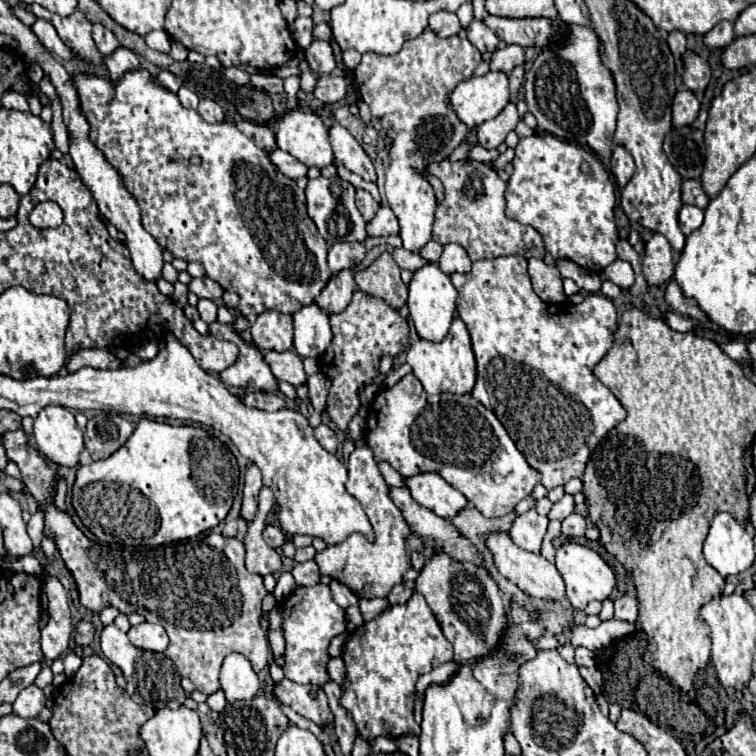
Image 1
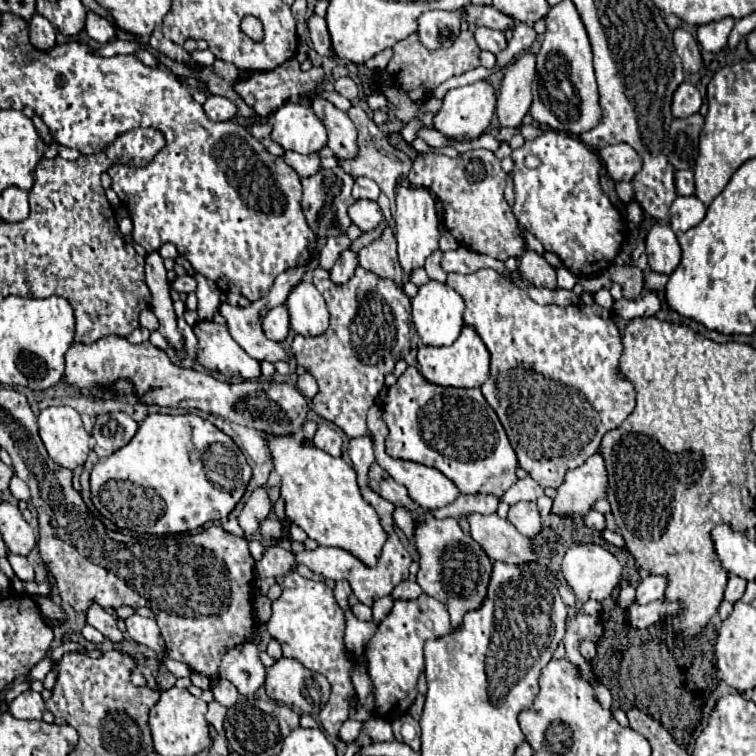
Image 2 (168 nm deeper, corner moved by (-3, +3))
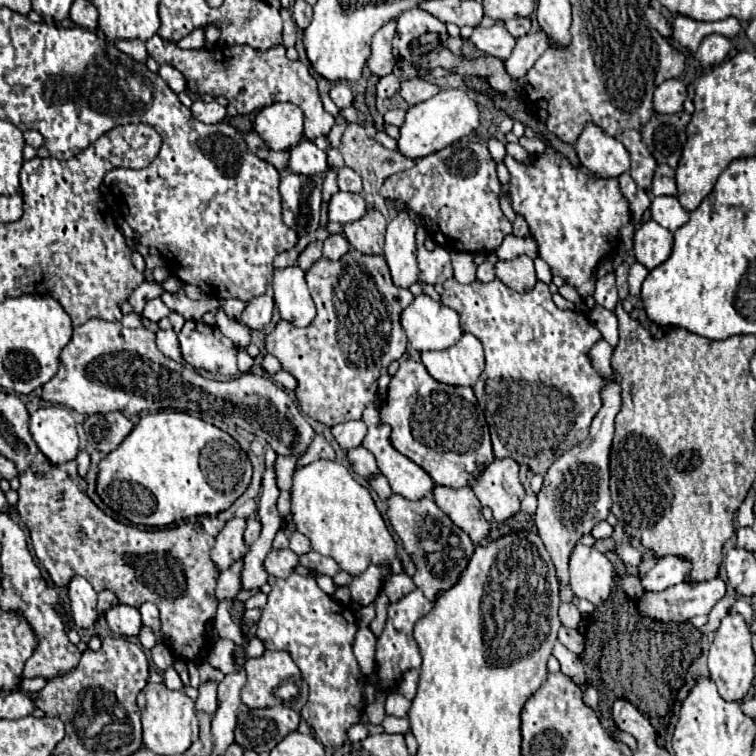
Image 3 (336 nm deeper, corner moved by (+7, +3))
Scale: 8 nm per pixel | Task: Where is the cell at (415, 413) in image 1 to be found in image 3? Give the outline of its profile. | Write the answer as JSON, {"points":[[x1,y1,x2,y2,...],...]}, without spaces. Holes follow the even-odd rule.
{"points":[[400,361,400,369,388,385,388,399,380,409,380,419,392,427,392,447,420,465,436,485,452,489,474,487,484,467,496,459,490,431,472,387,438,383,420,361]]}

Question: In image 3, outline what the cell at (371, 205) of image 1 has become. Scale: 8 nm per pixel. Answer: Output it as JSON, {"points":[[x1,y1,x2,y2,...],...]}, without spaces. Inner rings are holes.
{"points":[[342,167,338,171,338,185,340,185,340,191,350,191,350,193,362,191,362,179,350,167]]}

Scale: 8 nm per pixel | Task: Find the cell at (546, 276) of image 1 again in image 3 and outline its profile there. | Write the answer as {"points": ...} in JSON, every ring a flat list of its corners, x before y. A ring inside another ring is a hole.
{"points":[[520,255,510,261,498,261,496,263,496,277,510,289,518,293,528,293,536,285,536,271,534,261,526,255]]}

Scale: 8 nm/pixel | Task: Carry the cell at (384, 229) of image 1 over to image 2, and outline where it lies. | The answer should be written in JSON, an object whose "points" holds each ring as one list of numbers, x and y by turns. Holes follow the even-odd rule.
{"points":[[356,199,348,207,348,215,350,215,350,221,354,225,358,225,362,231,374,229,384,219,378,203,376,201,370,201,370,199]]}

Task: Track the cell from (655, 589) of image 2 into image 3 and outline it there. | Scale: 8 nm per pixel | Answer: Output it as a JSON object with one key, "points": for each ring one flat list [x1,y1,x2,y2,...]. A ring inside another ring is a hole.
{"points":[[664,557,640,579,644,591,664,591,670,585,682,583,688,577,688,563,676,557]]}

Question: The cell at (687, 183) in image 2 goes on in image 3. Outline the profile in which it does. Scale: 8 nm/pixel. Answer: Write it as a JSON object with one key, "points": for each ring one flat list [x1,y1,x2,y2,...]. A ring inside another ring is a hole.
{"points":[[658,165,652,181,652,195,676,195,676,179,670,165]]}

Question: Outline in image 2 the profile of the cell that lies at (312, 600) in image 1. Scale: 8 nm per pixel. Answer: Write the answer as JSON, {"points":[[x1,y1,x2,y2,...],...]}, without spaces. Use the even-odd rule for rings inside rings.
{"points":[[290,571,282,583,282,595,272,601,272,617,266,623,268,633,280,643,284,657,298,659,304,667,322,673,332,687,328,705,320,711,320,723,324,731,338,739,340,725,350,717,350,695,356,695,352,685,352,659,344,647,344,629,346,617,342,607,338,605,332,589,324,581,314,581]]}

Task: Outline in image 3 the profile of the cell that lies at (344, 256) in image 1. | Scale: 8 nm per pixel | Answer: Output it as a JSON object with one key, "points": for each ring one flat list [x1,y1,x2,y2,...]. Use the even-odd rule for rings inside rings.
{"points":[[312,241,298,257,298,267,302,271,308,271,318,259,322,257,322,241]]}

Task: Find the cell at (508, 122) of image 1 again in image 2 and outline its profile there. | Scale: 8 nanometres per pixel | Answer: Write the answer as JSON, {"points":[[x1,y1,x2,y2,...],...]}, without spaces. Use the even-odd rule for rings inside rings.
{"points":[[532,51,522,53,506,69,496,105,500,127,518,127,522,117,528,113,532,103,530,85,534,73,536,73,536,55]]}

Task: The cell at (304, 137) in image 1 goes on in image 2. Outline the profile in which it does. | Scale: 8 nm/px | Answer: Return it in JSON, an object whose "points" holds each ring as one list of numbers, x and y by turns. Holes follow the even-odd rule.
{"points":[[286,103,272,115,272,139,286,151,316,153,326,145,326,129,308,105]]}

